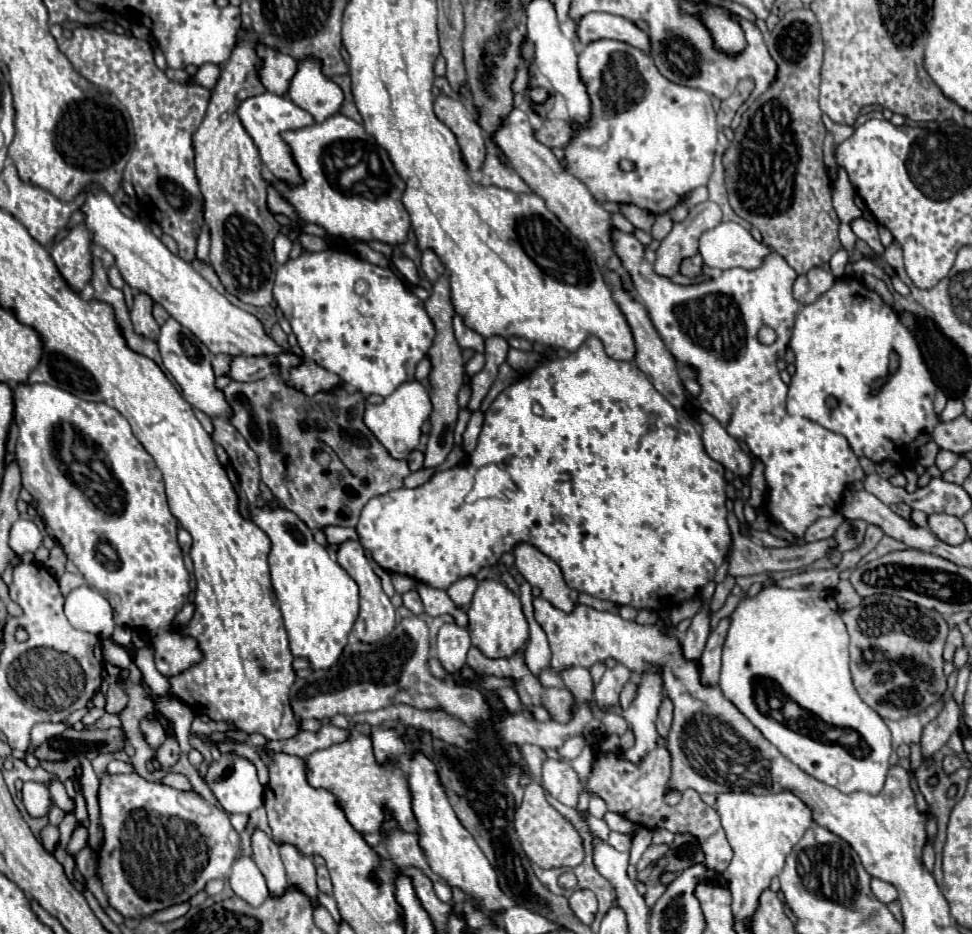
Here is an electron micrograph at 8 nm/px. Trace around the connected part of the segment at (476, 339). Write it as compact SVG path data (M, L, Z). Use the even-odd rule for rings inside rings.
M459 315L453 317L453 329L455 329L455 339L457 339L461 349L473 349L477 353L485 351L485 339L479 333L471 331Z

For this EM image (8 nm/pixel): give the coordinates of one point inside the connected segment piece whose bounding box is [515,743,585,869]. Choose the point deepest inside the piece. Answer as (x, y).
(548, 838)

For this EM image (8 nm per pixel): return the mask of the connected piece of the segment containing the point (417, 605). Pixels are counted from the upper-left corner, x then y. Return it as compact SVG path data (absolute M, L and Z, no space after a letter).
M409 591L407 595L403 595L403 599L405 599L405 607L411 611L411 613L415 613L415 615L421 615L423 613L423 603L421 603L421 597L413 591Z

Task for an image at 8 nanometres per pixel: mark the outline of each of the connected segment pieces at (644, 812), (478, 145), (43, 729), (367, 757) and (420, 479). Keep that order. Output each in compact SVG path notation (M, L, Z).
M663 745L663 747L657 747L651 755L647 755L641 761L641 765L633 765L615 753L595 757L587 789L601 795L609 811L617 811L631 823L637 823L647 829L667 829L671 833L695 835L705 853L707 867L723 873L729 861L733 859L733 851L725 837L717 811L705 803L679 803L675 807L665 805L663 787L669 783L669 779L671 779L671 755L667 751L667 745Z
M447 95L435 97L435 115L455 133L469 171L481 171L487 147L483 129L477 123L477 115L467 111L459 99Z
M66 722L37 723L37 725L31 729L31 747L29 747L29 753L33 753L33 749L35 749L37 745L41 745L43 741L47 741L49 737L55 737L55 735L63 733L67 728L70 728L70 726Z
M355 731L347 737L347 741L307 755L305 775L311 787L327 789L337 797L337 805L359 833L377 833L381 829L381 823L387 817L387 813L383 813L383 805L399 821L399 829L417 831L417 823L411 811L411 795L403 771L397 767L379 765L373 757L371 739L367 735Z
M419 469L419 471L411 473L411 475L405 479L405 487L407 487L407 489L415 489L415 487L427 483L427 479L431 479L431 475L433 475L435 471L437 471L437 469Z

